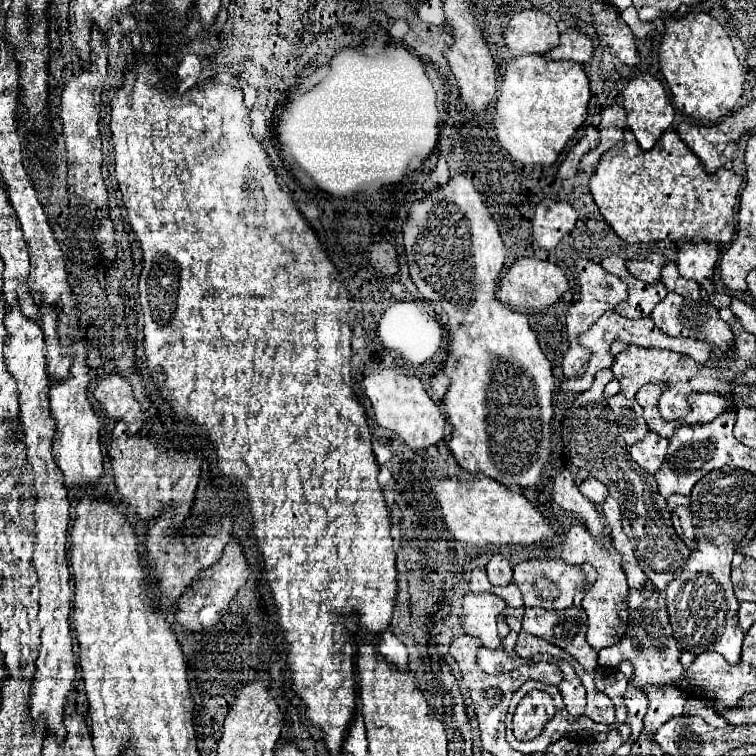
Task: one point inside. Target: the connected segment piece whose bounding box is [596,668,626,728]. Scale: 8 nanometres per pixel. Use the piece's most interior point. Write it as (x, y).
(610, 681)

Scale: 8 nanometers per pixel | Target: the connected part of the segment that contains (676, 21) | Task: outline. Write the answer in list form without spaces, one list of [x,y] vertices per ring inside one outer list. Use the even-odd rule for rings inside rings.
[[[690,12],[682,18],[664,16],[662,22],[664,22],[666,30],[664,30],[662,42],[660,42],[660,68],[668,82],[674,106],[680,108],[688,116],[694,116],[700,120],[710,120],[710,122],[716,122],[722,116],[730,114],[734,110],[738,98],[742,96],[744,76],[742,76],[742,66],[734,54],[732,40],[726,34],[726,30],[722,28],[722,24],[704,12]]]

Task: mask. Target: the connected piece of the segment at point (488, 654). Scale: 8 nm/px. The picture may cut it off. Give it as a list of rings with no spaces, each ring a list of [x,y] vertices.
[[[486,646],[478,648],[478,664],[486,674],[510,672],[523,664],[530,664],[530,662],[556,662],[556,660],[552,656],[542,656],[542,654],[536,654],[532,658],[521,658],[515,653],[504,652],[502,648],[496,648],[496,650],[490,650]]]

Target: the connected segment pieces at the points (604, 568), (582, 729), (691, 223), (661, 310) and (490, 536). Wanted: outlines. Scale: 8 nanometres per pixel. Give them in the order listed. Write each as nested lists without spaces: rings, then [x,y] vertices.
[[[572,522],[566,532],[564,532],[564,542],[562,542],[562,560],[568,564],[592,564],[598,572],[598,580],[594,586],[586,592],[582,600],[582,608],[588,614],[588,634],[586,640],[594,648],[594,652],[600,652],[602,648],[614,646],[620,642],[620,636],[624,634],[626,618],[628,618],[628,608],[626,608],[626,598],[628,598],[628,584],[626,576],[620,566],[620,556],[612,548],[612,542],[606,538],[596,538],[588,532],[586,524],[582,522]]]
[[[530,680],[526,684],[522,684],[522,688],[514,694],[512,702],[510,702],[510,714],[514,712],[514,706],[520,702],[522,694],[532,690],[532,688],[538,688],[538,690],[544,690],[548,692],[552,698],[554,698],[554,704],[556,704],[556,714],[554,718],[546,724],[546,728],[542,730],[540,736],[536,736],[534,740],[530,742],[520,742],[514,738],[514,734],[510,734],[510,746],[518,752],[524,752],[524,754],[530,754],[530,752],[546,752],[550,744],[558,742],[560,738],[568,738],[568,740],[578,740],[578,738],[586,738],[590,734],[598,734],[598,732],[610,732],[612,726],[602,726],[596,722],[590,722],[590,719],[586,716],[574,717],[566,712],[564,708],[564,702],[560,698],[560,690],[556,686],[548,686],[548,684],[542,684],[542,682],[536,682],[536,680]]]
[[[630,130],[624,132],[624,144],[602,154],[596,172],[590,178],[590,192],[604,220],[612,230],[626,242],[658,242],[658,240],[706,240],[716,244],[726,244],[732,240],[734,224],[734,206],[738,192],[742,188],[742,178],[728,168],[718,168],[714,174],[708,174],[702,168],[698,156],[680,140],[674,130],[662,134],[652,150],[642,150]]]
[[[668,292],[666,298],[662,302],[658,302],[656,308],[652,310],[652,318],[654,318],[656,326],[670,336],[688,336],[688,338],[696,338],[696,340],[704,340],[704,342],[712,344],[712,356],[704,364],[710,364],[710,362],[714,364],[716,358],[734,340],[730,326],[720,318],[718,310],[706,300],[686,300],[684,296],[678,296],[676,292]]]
[[[458,468],[456,476],[430,478],[428,480],[436,502],[442,508],[444,524],[452,538],[462,540],[472,546],[524,546],[534,542],[544,542],[556,534],[552,524],[522,496],[522,492],[512,492],[506,486],[482,476],[470,474]]]

